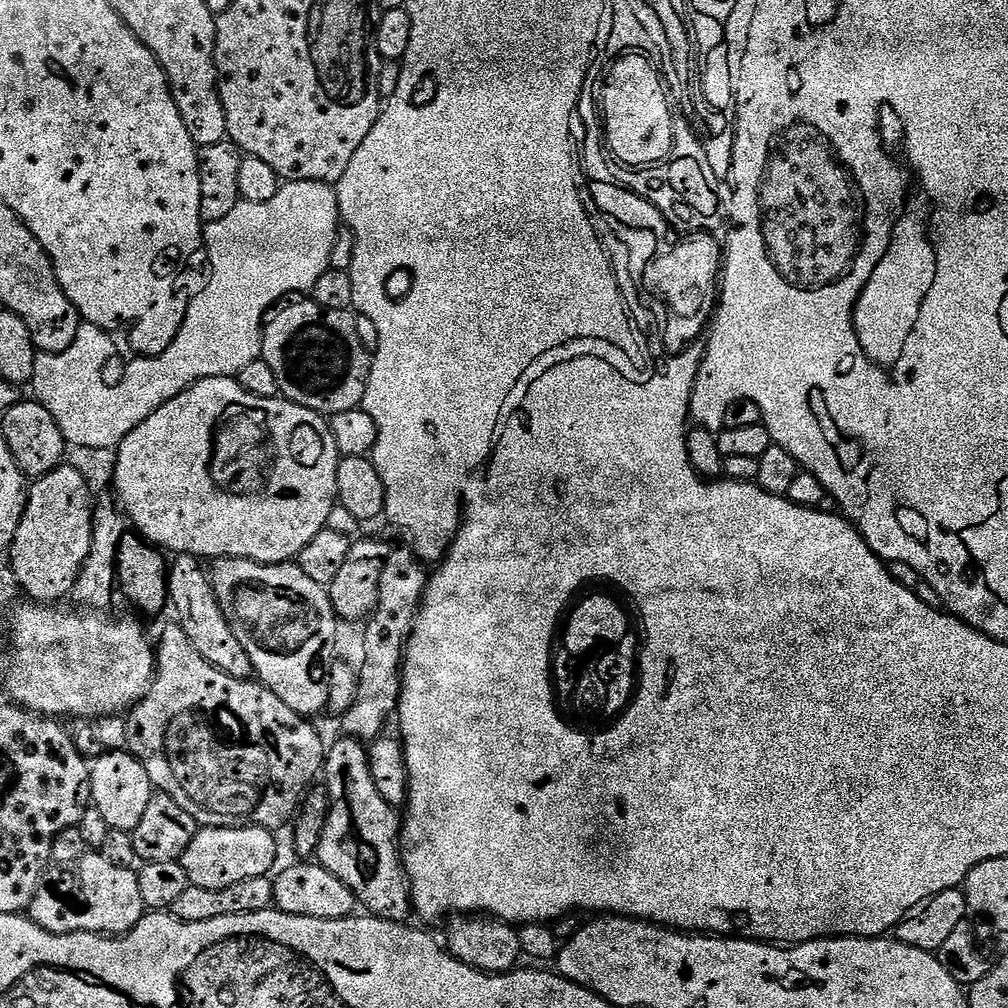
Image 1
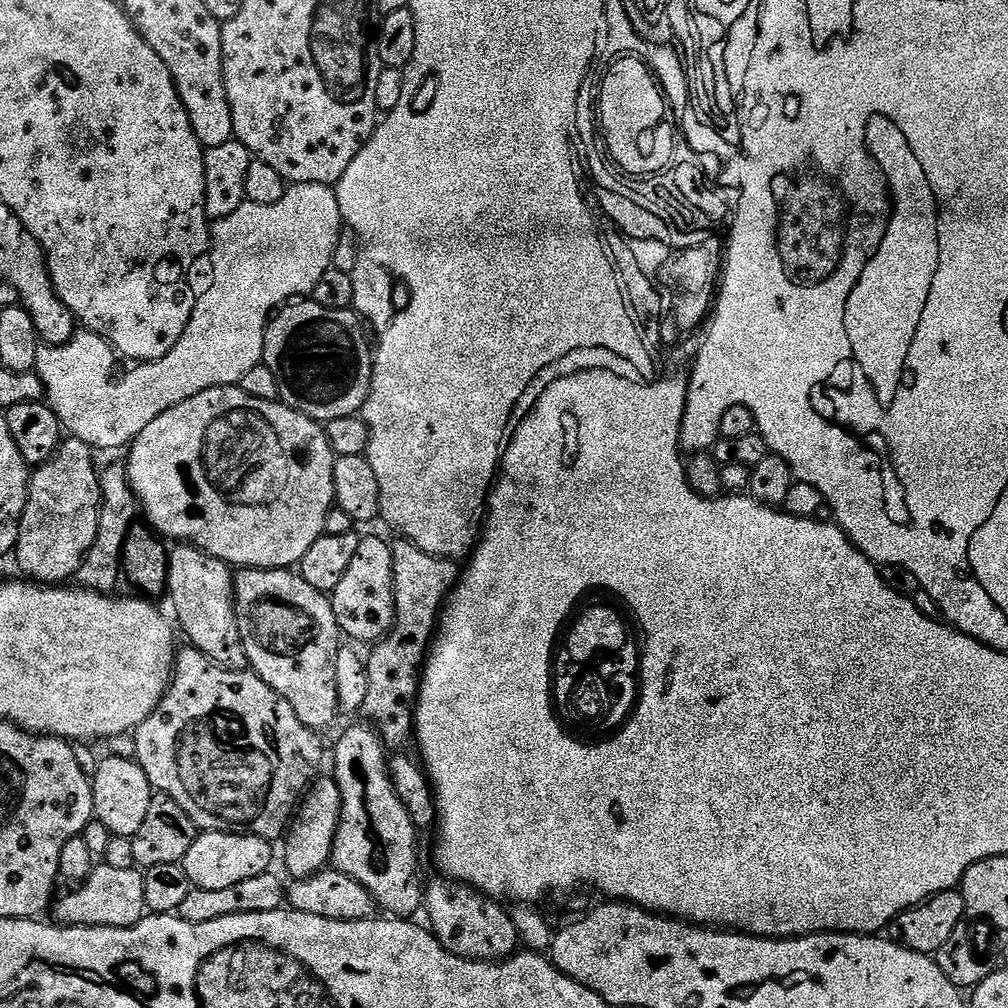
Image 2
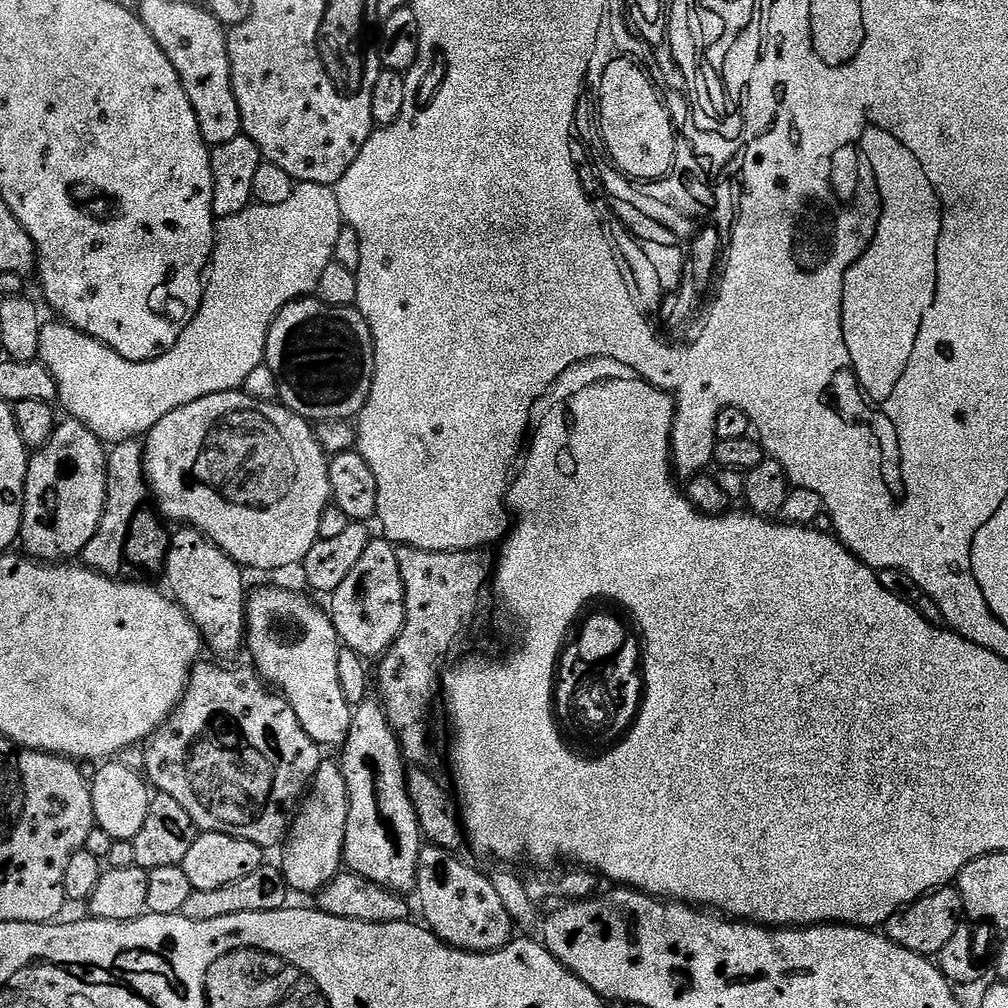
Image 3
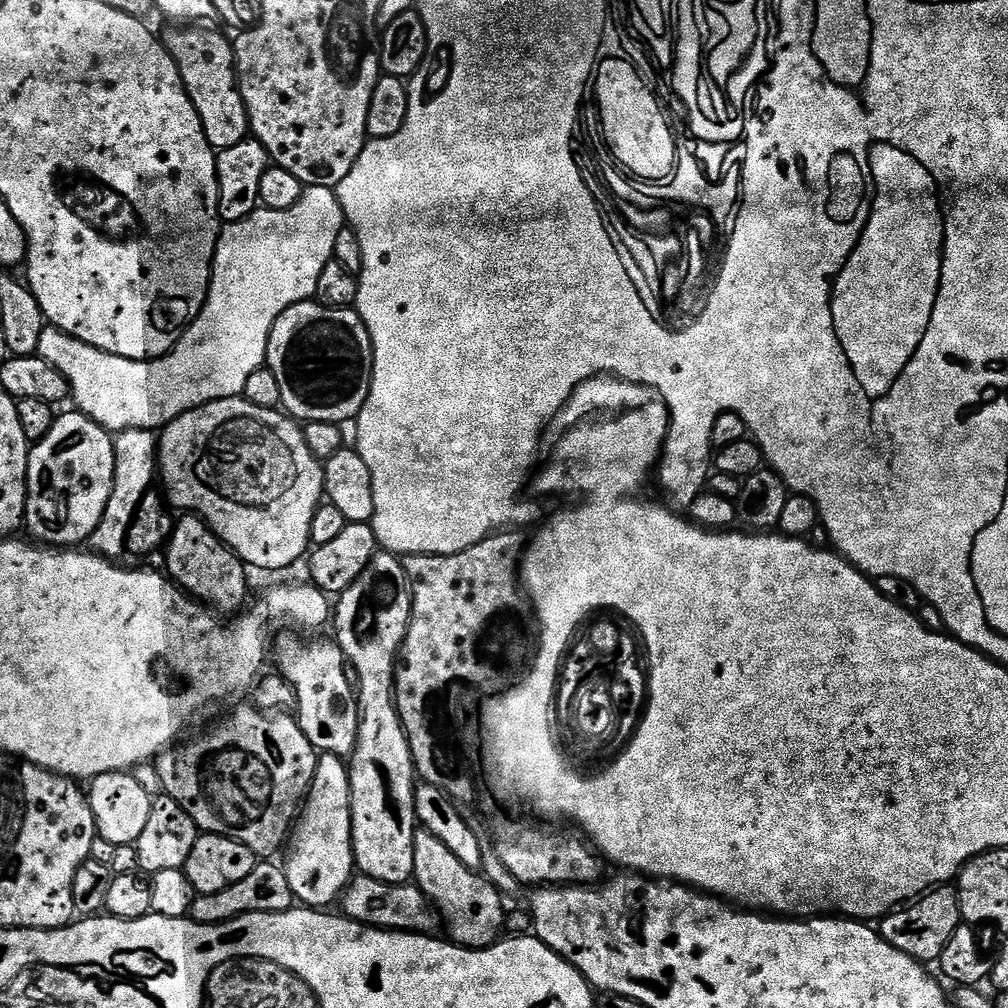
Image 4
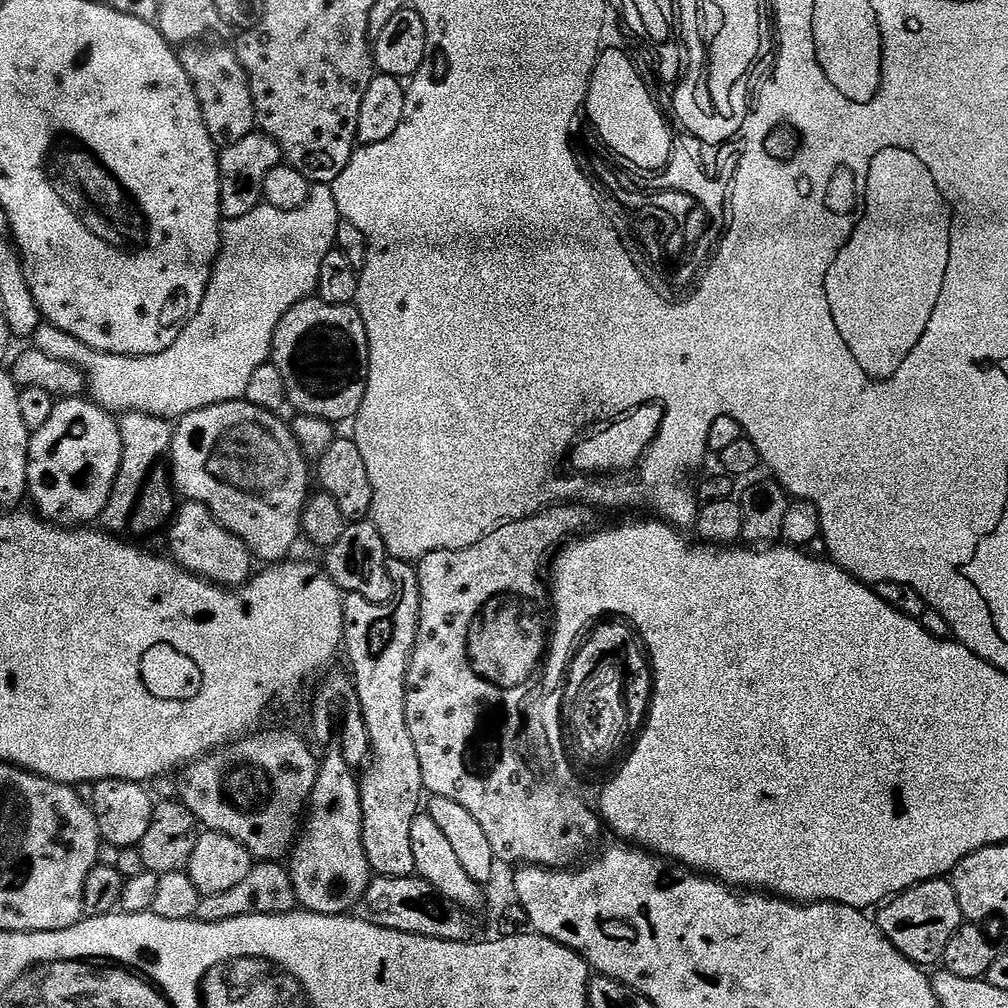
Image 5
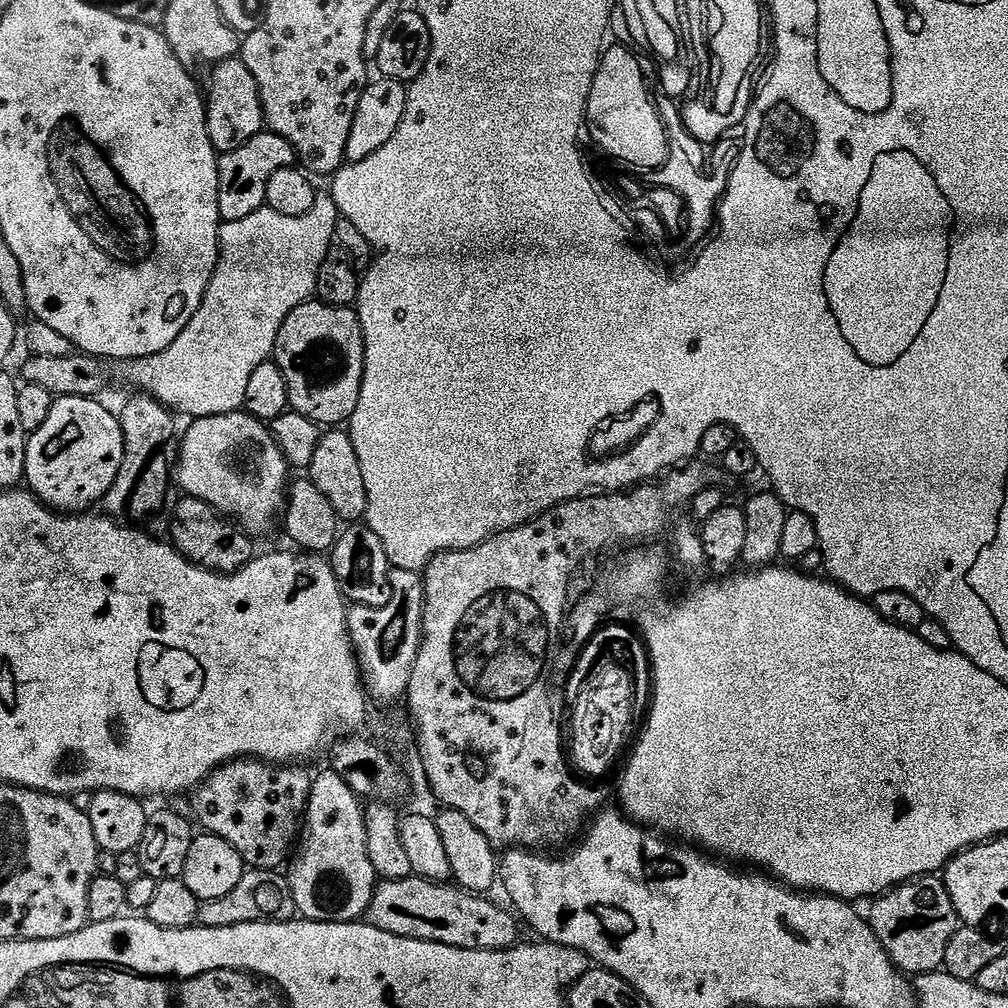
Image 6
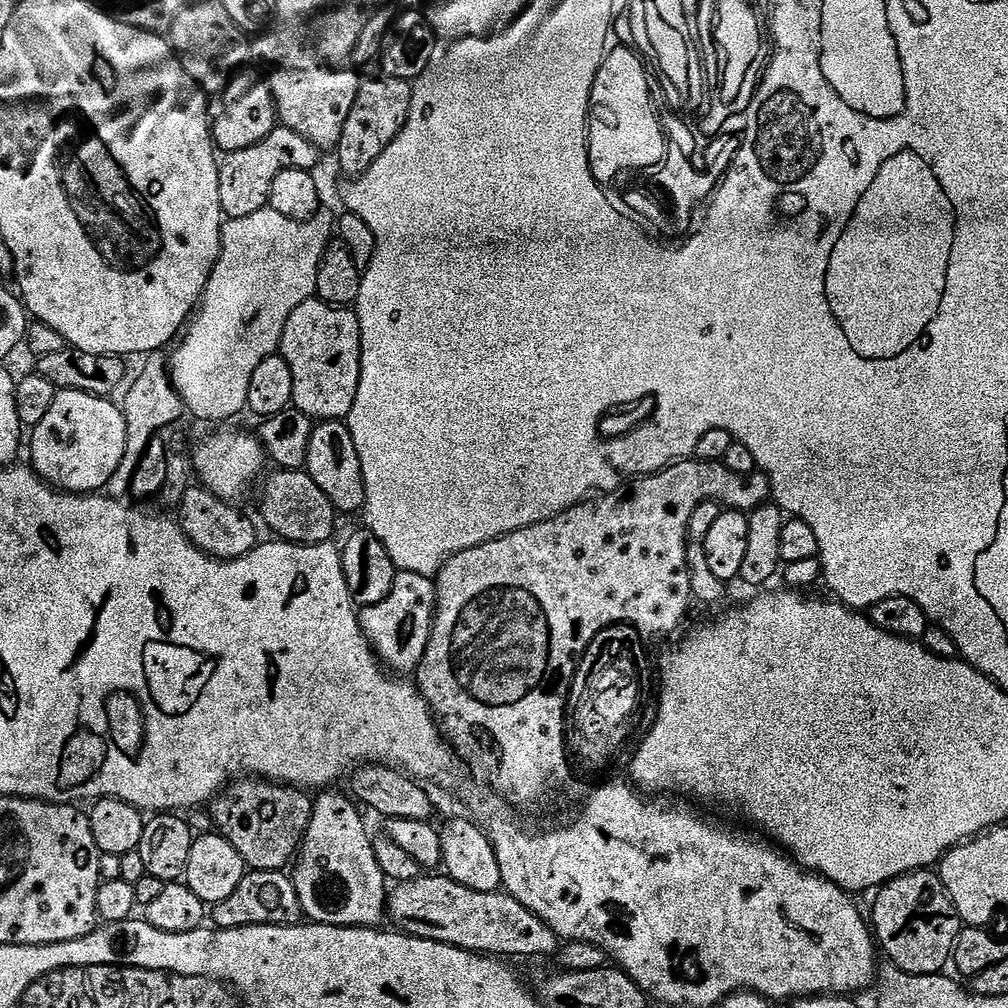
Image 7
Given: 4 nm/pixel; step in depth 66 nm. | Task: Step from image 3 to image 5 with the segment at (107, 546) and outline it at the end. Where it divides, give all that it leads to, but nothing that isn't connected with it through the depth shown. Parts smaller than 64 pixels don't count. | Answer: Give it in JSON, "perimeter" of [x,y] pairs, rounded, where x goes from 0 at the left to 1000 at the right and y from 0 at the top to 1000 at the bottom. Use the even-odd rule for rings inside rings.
{"perimeter":[[[125,409],[118,414],[121,431],[121,458],[117,462],[117,474],[113,478],[113,486],[109,490],[107,500],[103,504],[101,524],[107,530],[119,530],[127,523],[127,515],[139,493],[145,474],[156,463],[159,451],[166,449],[171,443],[172,422],[162,413],[149,413],[140,409]]]}

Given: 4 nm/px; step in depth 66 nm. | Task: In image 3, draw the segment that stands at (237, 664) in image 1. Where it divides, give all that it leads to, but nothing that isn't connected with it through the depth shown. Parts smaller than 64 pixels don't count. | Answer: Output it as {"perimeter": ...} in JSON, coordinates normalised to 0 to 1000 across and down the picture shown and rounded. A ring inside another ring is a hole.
{"perimeter":[[[186,522],[171,528],[169,546],[165,550],[161,574],[167,578],[166,586],[170,594],[178,599],[179,604],[194,618],[194,624],[198,627],[199,636],[211,647],[214,652],[222,657],[230,657],[234,650],[244,643],[244,620],[246,618],[246,601],[244,598],[244,586],[242,587],[243,564],[233,560],[223,548],[212,538],[195,528],[193,524]]]}

